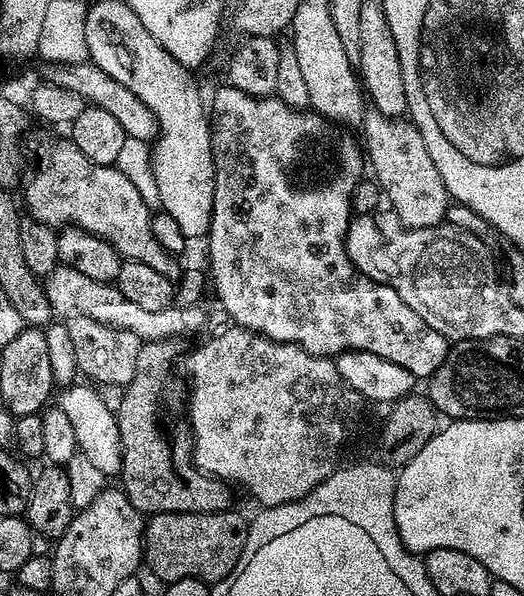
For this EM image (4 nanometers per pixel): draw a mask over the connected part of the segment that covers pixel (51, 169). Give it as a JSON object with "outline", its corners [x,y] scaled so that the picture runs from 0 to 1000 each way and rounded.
{"outline":[[[122,237],[103,242],[94,250],[92,260],[78,263],[76,282],[63,290],[61,302],[50,307],[44,309],[46,334],[61,352],[55,354],[59,366],[92,374],[105,384],[120,383],[124,378],[155,381],[156,386],[170,388],[176,394],[206,406],[227,424],[231,436],[254,435],[271,445],[286,445],[286,451],[309,458],[309,465],[330,471],[342,470],[347,441],[336,436],[342,433],[330,423],[309,418],[309,411],[302,411],[302,398],[294,398],[290,383],[292,356],[271,334],[263,317],[256,314],[256,305],[237,295],[219,277],[212,280],[187,277],[156,263],[156,257],[137,238]]]}

